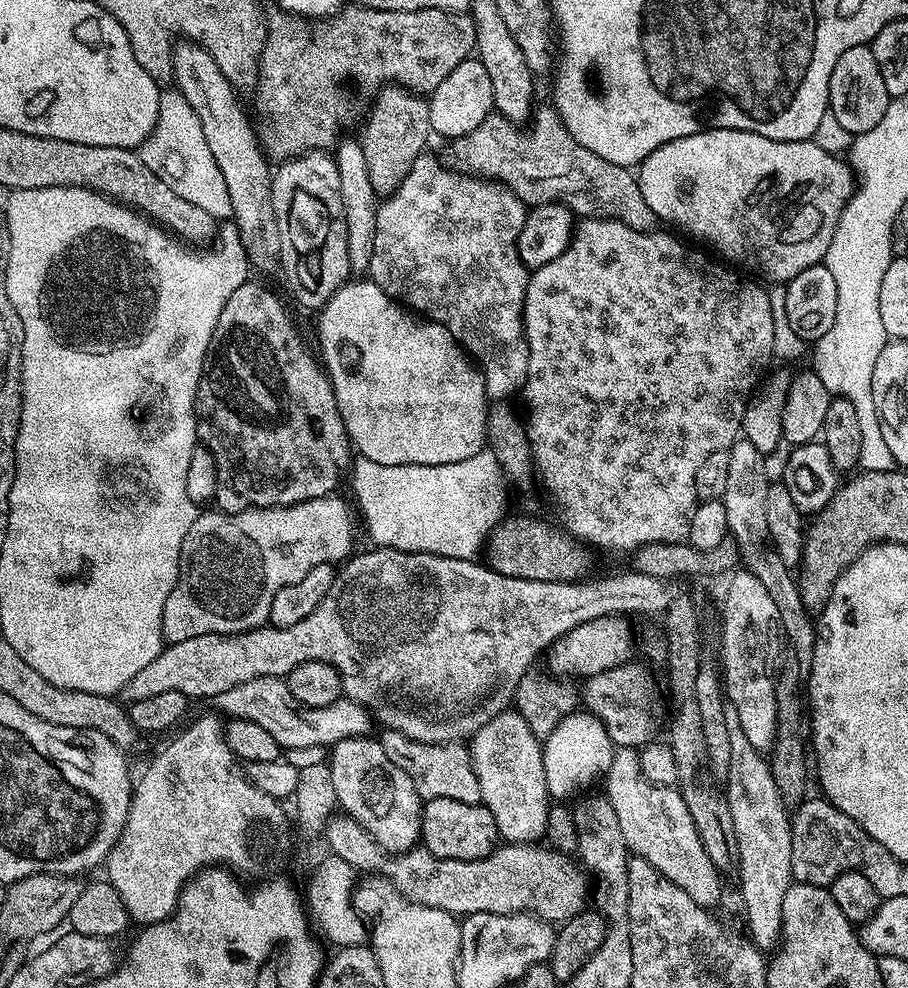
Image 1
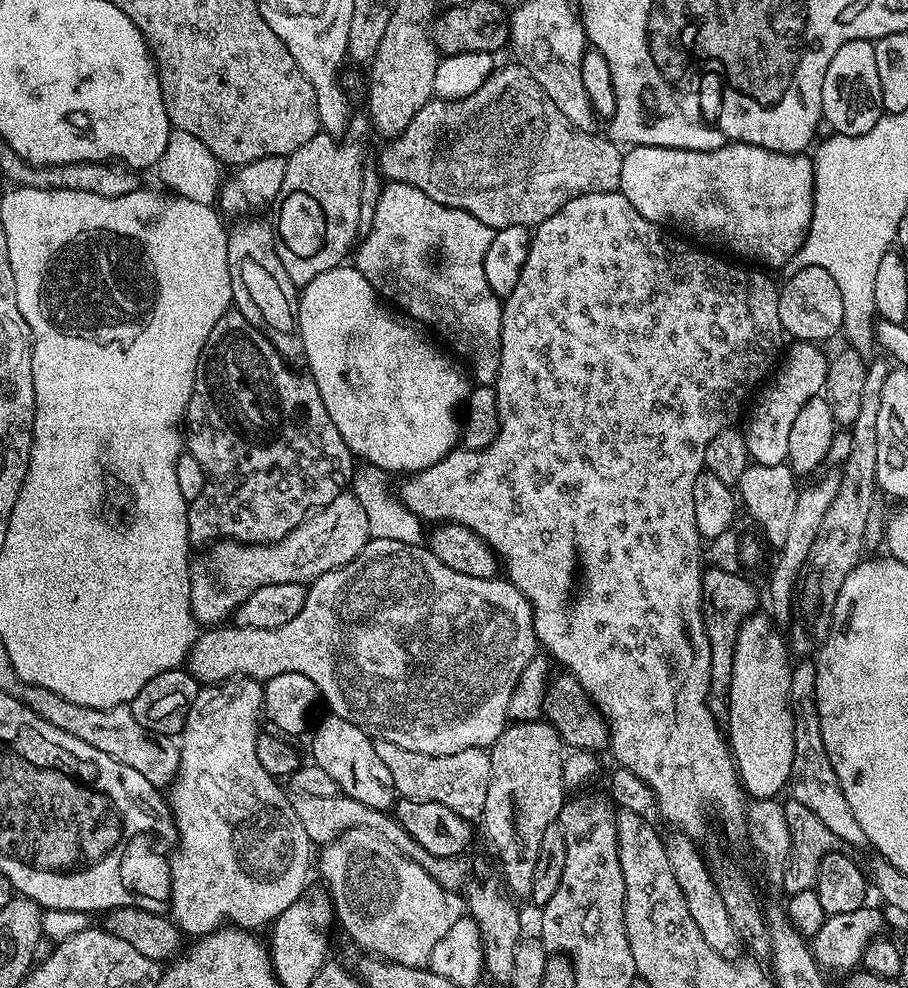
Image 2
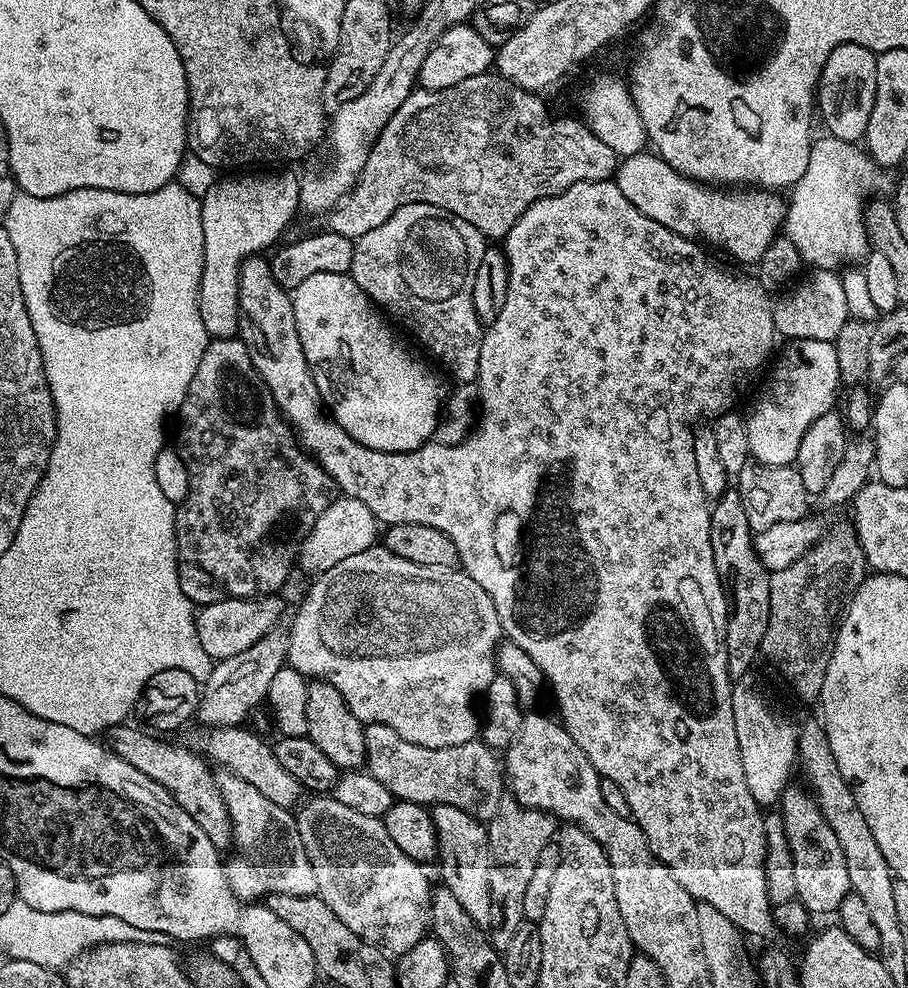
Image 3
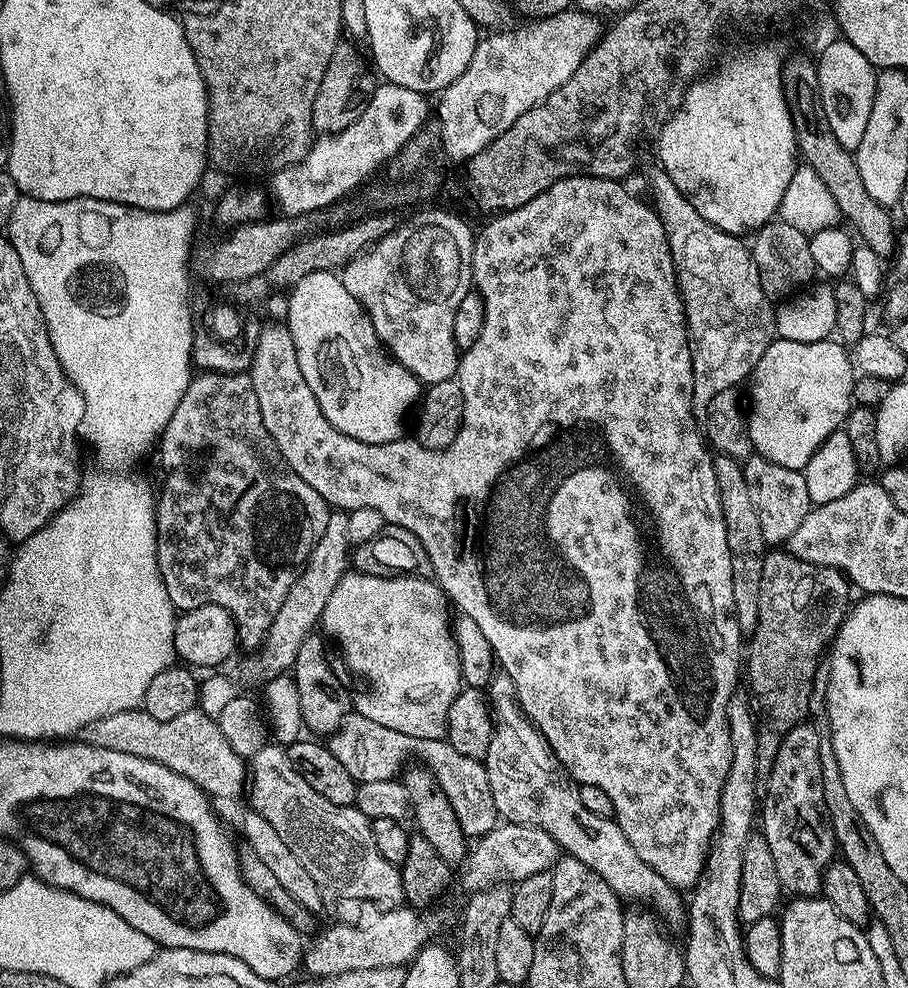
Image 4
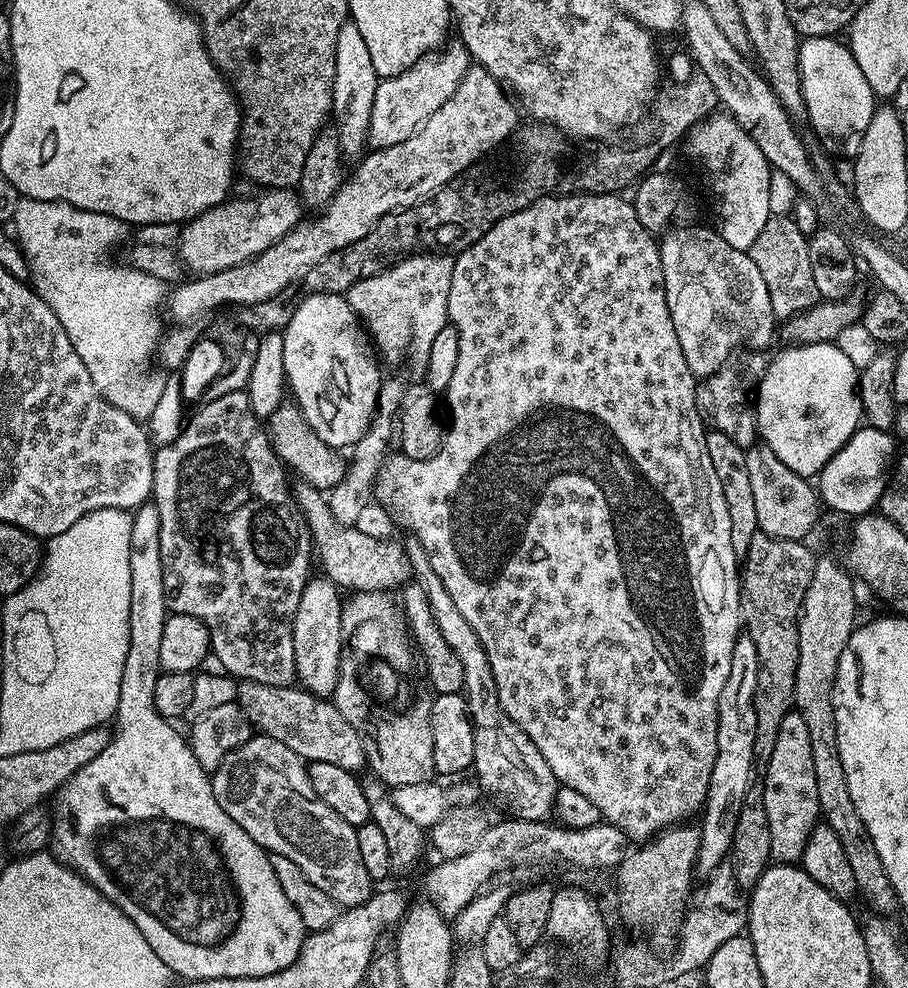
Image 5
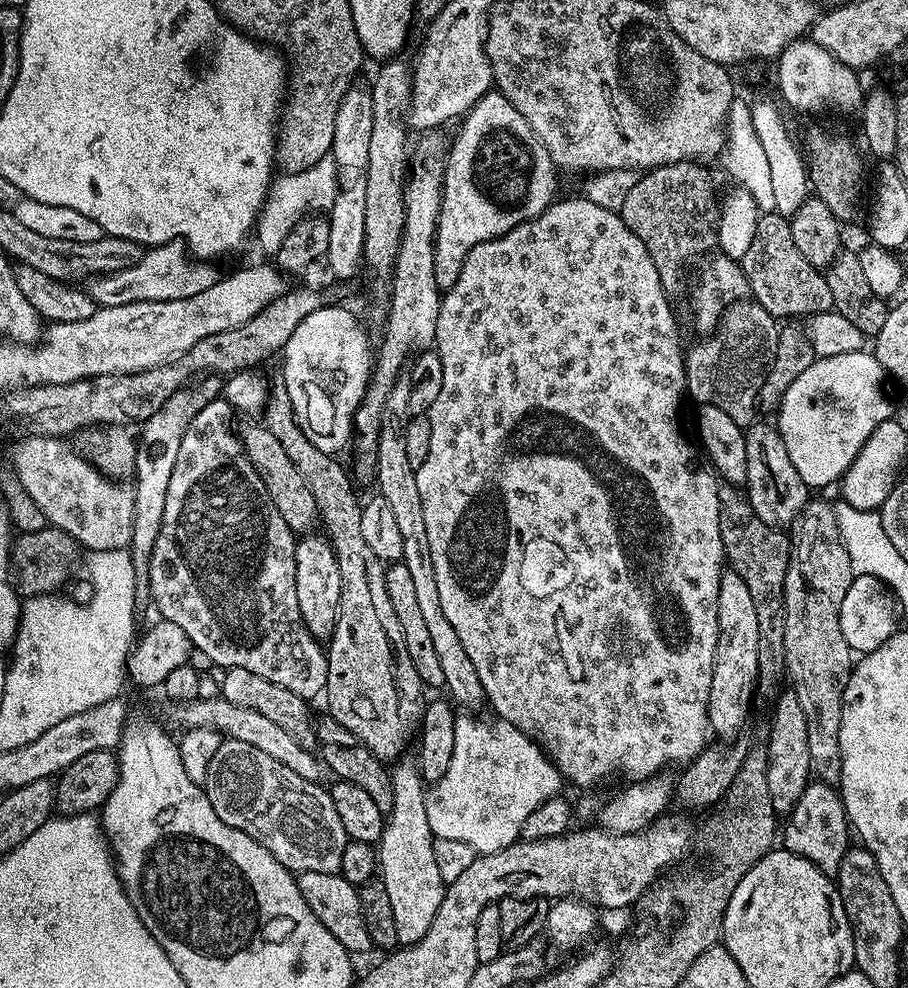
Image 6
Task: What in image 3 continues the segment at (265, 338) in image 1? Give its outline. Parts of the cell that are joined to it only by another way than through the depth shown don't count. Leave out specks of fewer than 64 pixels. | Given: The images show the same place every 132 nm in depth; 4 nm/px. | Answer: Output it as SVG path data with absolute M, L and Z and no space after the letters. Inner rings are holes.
M240 338L230 340L209 339L206 350L202 354L202 362L198 362L198 370L194 370L194 382L190 382L190 390L178 409L180 416L180 444L178 455L180 463L186 466L190 474L190 488L186 498L176 505L176 565L178 566L178 586L182 586L182 594L190 598L193 606L213 604L219 600L230 598L250 598L255 596L271 596L279 593L280 587L288 580L292 572L292 564L297 563L300 555L300 546L310 534L310 530L320 515L325 512L334 499L334 488L326 470L317 460L313 460L296 439L287 420L278 410L274 398L268 393L268 388L260 380L256 367L252 361L250 348L240 341Z

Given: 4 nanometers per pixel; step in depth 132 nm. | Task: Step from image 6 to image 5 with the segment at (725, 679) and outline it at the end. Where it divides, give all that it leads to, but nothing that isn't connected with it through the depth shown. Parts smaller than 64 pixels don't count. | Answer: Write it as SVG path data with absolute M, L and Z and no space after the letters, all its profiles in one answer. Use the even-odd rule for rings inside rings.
M742 634L734 642L734 655L730 658L730 678L726 678L726 687L722 690L722 698L718 698L718 734L716 741L718 742L718 754L714 758L714 774L710 774L710 786L708 787L708 799L704 801L702 809L702 817L704 821L699 821L698 827L700 830L700 849L696 851L696 866L697 869L704 874L711 873L713 870L721 867L725 863L724 855L727 857L732 851L732 835L736 829L736 823L740 817L742 806L746 802L749 790L754 786L752 780L752 772L756 768L756 759L754 758L754 738L756 737L756 711L754 710L754 690L758 686L758 674L760 673L760 663L758 662L758 646L754 646L754 638L747 634Z

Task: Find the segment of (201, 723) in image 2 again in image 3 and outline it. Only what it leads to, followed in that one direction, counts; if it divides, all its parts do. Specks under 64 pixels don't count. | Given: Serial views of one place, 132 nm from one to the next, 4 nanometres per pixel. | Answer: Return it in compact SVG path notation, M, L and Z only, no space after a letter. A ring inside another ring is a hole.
M273 630L270 634L258 638L258 642L250 646L250 650L242 650L242 654L215 661L210 678L200 693L198 720L212 728L234 728L243 725L244 719L259 704L261 707L265 703L270 681L280 668L285 667L287 659L288 637L283 631ZM227 770L219 773L218 783L232 823L230 844L236 847L236 857L232 860L232 868L230 866L232 893L245 902L260 902L274 894L315 896L314 866L310 866L310 858L306 858L302 838L296 829L295 815L289 809L270 802L270 798L266 798L262 790L254 790L250 782L232 775Z

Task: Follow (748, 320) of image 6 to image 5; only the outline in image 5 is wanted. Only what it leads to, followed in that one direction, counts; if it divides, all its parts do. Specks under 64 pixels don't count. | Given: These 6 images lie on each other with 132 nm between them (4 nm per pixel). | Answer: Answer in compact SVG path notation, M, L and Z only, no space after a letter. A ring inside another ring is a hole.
M760 350L741 351L714 374L703 377L696 385L696 405L700 415L715 431L726 434L746 450L758 440L756 410L750 397L760 387L760 380L768 369L769 357L764 355Z

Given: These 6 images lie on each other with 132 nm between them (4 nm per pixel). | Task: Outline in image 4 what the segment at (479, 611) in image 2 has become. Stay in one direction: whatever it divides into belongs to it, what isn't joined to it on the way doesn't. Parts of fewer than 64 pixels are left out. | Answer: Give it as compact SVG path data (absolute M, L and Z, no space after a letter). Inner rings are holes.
M345 571L344 577L338 582L338 586L334 586L334 594L330 594L330 602L326 602L326 610L322 610L319 627L322 629L323 635L331 643L333 640L340 647L340 652L344 655L344 660L348 663L349 670L357 672L362 679L369 680L372 683L368 688L368 692L355 697L355 711L361 712L363 716L378 722L381 726L387 726L389 730L398 730L398 734L410 734L410 738L442 740L447 737L450 702L454 702L454 698L458 698L458 694L464 684L458 650L456 649L456 638L452 634L453 621L450 619L450 616L448 620L448 608L450 609L450 601L444 595L444 589L436 583L435 579L427 576L405 576L403 574L375 576L369 572Z

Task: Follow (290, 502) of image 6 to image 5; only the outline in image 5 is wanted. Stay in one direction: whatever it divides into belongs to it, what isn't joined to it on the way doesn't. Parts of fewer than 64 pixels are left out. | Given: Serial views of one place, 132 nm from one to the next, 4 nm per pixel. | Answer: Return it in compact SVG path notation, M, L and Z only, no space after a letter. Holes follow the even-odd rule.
M303 482L297 485L294 488L294 499L308 524L318 564L324 567L321 568L323 575L337 588L349 593L386 592L403 589L413 579L410 558L399 539L370 538L354 526L338 523L334 514L330 514L328 497L321 489Z

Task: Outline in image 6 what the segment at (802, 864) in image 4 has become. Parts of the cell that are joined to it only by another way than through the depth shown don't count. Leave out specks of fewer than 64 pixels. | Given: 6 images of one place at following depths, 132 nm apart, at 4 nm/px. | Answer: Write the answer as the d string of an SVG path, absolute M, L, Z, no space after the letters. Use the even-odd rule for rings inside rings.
M791 690L784 691L775 697L776 705L772 708L772 721L768 724L766 737L768 745L766 782L770 786L770 802L777 814L787 814L794 810L798 798L802 798L806 786L814 776L810 762L810 745L806 735L806 714L802 714L798 694Z

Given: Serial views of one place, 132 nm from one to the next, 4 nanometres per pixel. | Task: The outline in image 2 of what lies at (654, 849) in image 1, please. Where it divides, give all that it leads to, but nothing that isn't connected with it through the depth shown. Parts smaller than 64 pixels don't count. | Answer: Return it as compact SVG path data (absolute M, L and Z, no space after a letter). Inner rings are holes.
M676 832L674 836L668 836L665 839L667 846L667 857L670 861L670 866L675 870L675 877L678 881L678 886L682 888L682 894L686 898L686 904L689 907L690 918L694 919L698 928L702 933L702 938L709 943L714 950L718 950L718 954L732 958L735 957L737 946L737 936L734 928L730 924L725 903L723 903L720 890L716 888L716 884L712 878L709 865L702 860L695 844L691 837L684 833Z

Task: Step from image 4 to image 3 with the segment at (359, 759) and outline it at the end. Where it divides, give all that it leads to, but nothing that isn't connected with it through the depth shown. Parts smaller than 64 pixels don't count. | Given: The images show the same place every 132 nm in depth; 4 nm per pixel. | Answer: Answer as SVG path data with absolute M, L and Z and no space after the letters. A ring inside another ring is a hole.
M381 724L367 725L364 737L367 772L378 778L378 782L382 782L382 786L386 786L396 800L409 800L425 806L458 806L458 810L466 810L466 814L487 822L498 810L501 800L505 799L506 777L501 761L497 753L479 738L458 746L414 746L414 742L398 738L390 726Z

